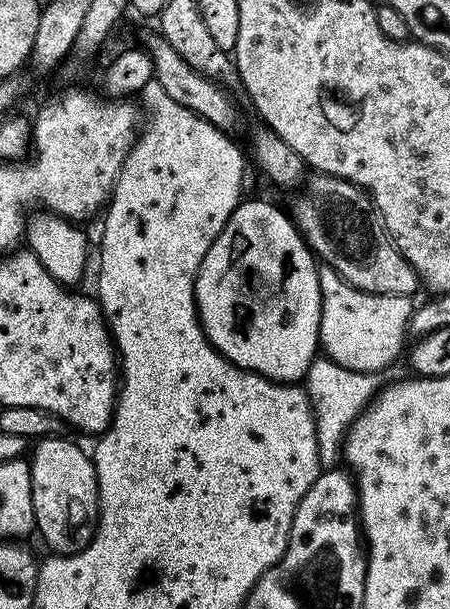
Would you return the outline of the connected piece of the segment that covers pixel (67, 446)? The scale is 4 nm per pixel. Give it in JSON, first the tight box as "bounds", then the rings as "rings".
{"bounds":[28,435,99,556],"rings":[[[60,435],[38,439],[32,445],[28,462],[36,535],[45,539],[50,553],[70,556],[86,548],[97,532],[99,486],[92,455],[63,439]]]}

